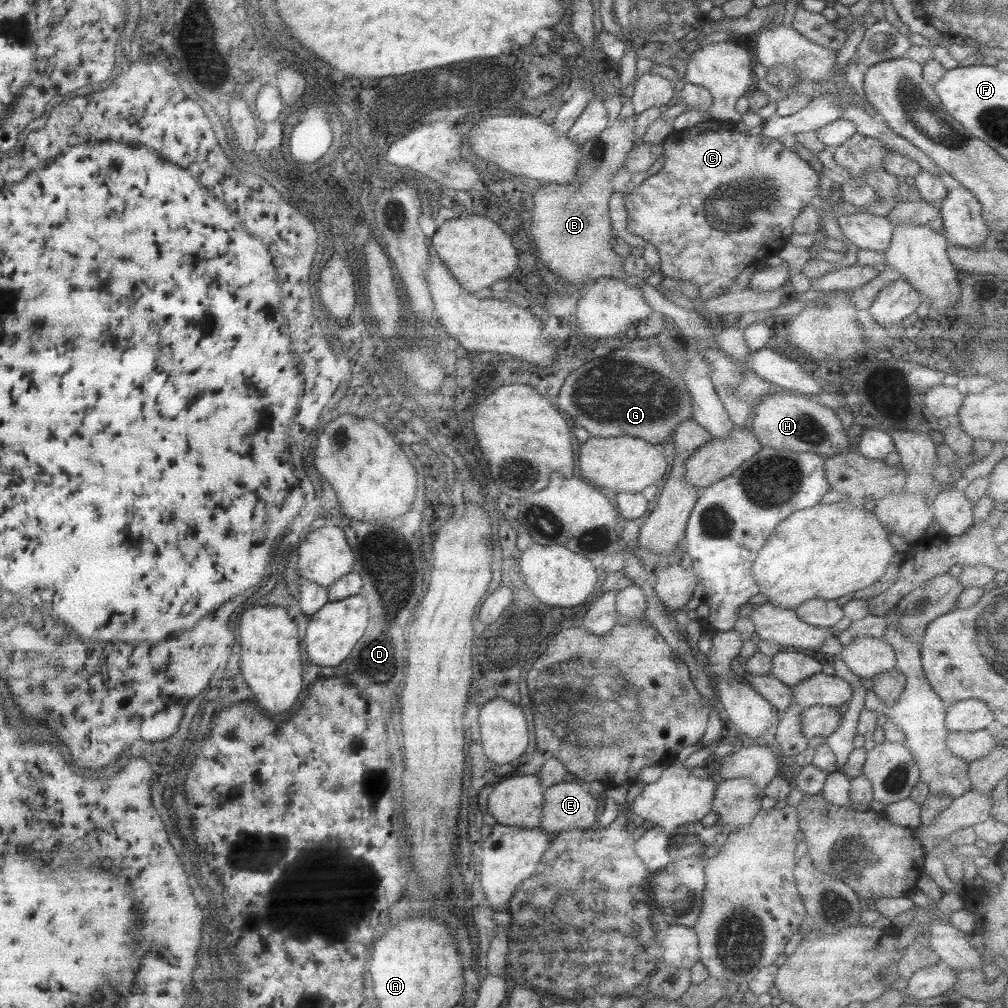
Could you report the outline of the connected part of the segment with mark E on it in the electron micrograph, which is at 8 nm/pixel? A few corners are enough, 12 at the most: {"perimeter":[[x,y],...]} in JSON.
{"perimeter":[[581,781],[544,788],[538,828],[595,827],[597,798]]}

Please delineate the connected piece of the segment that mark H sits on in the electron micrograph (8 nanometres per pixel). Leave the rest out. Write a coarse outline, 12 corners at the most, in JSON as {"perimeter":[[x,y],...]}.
{"perimeter":[[773,391],[752,409],[760,447],[848,448],[833,409]]}

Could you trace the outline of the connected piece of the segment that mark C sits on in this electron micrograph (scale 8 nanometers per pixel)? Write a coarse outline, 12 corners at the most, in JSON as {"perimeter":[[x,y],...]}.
{"perimeter":[[673,130],[627,230],[702,302],[788,242],[819,173],[778,140]]}

